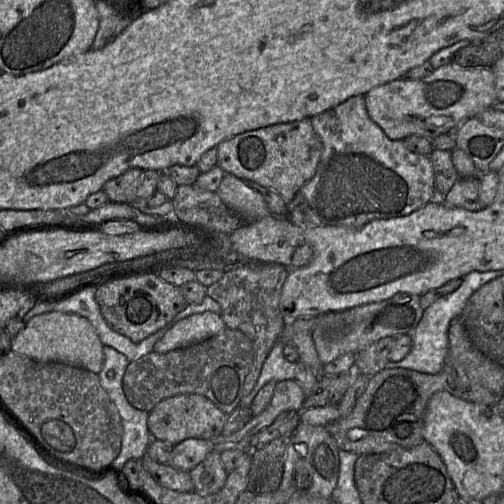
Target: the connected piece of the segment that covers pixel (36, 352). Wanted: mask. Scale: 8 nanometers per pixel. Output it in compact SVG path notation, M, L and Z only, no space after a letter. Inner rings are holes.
M46 312L32 317L11 340L11 350L39 363L63 363L98 374L104 345L86 318L72 313Z

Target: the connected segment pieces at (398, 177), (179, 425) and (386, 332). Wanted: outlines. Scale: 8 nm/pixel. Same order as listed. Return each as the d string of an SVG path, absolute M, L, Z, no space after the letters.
M352 96L312 117L311 122L323 144L323 153L315 174L298 192L307 202L307 226L344 226L358 229L376 219L407 216L434 200L435 180L430 156L410 151L403 140L388 138L370 118L364 96Z
M180 394L163 399L149 412L148 429L152 439L176 445L188 438L212 440L220 435L227 415L200 394Z
M398 294L380 302L316 316L312 339L320 361L327 364L343 354L357 354L381 338L409 334L421 320L422 314L420 296Z

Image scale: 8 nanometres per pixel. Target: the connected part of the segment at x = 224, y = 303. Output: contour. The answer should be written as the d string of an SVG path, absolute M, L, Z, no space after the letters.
M242 262L227 269L219 281L207 287L207 295L221 307L221 317L226 327L242 331L253 344L253 363L244 381L243 396L251 392L263 362L283 330L280 298L288 272L289 269L280 264Z

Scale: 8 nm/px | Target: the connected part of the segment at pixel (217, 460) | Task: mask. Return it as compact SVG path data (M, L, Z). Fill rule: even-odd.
M215 451L208 453L189 474L194 484L194 492L201 496L217 493L224 486L227 477L220 454Z

